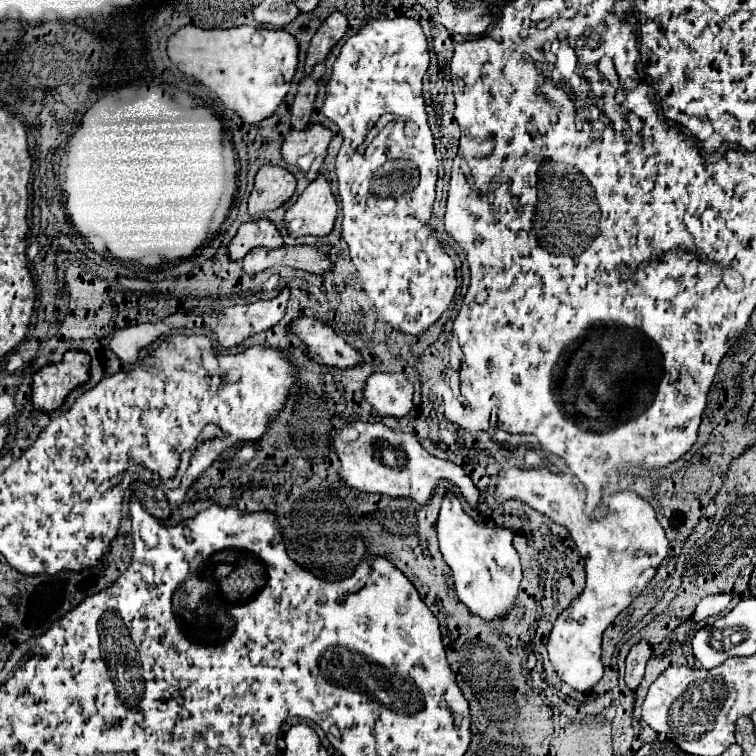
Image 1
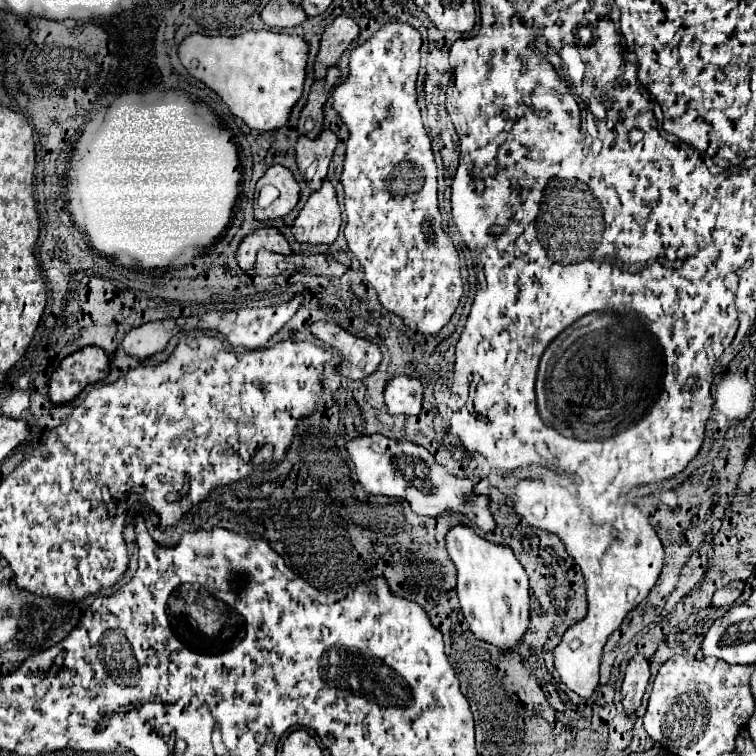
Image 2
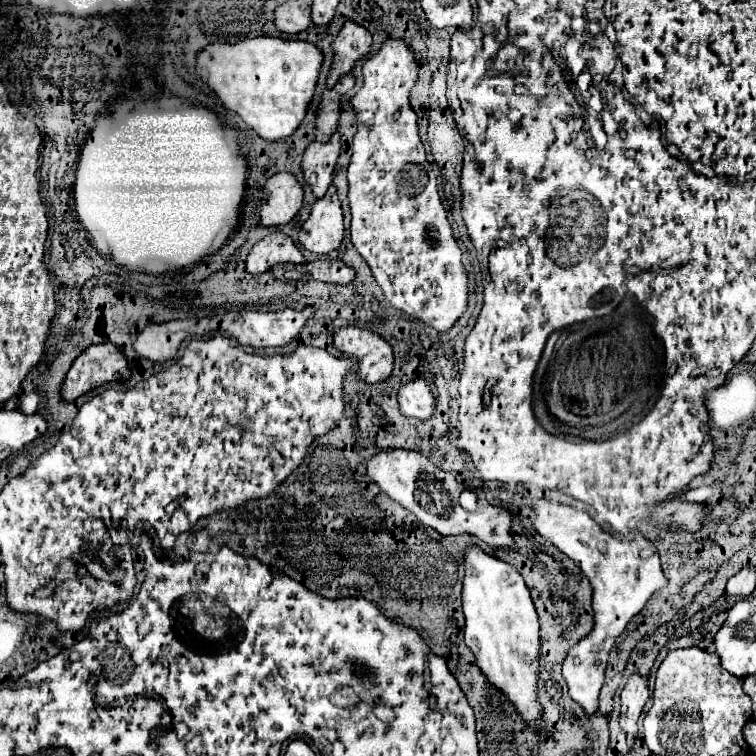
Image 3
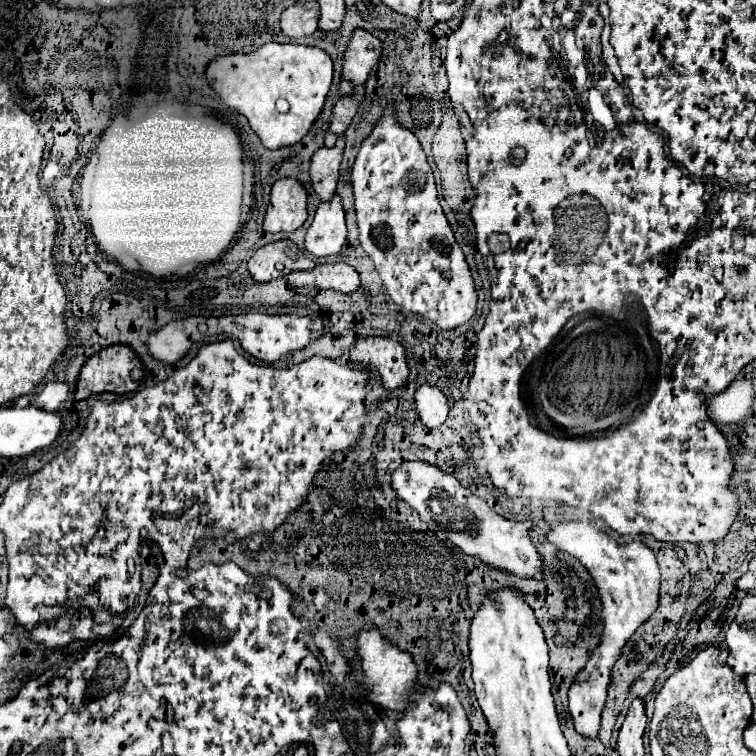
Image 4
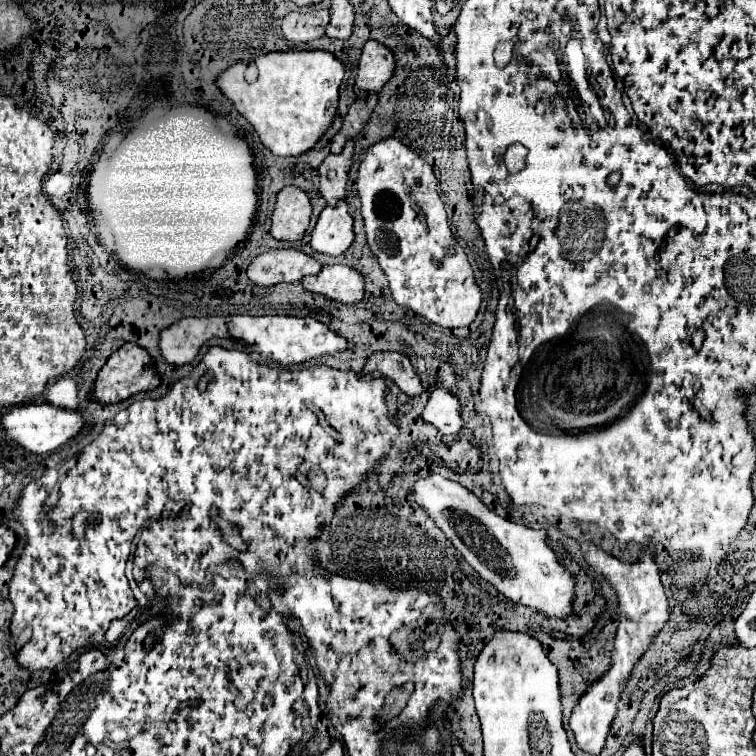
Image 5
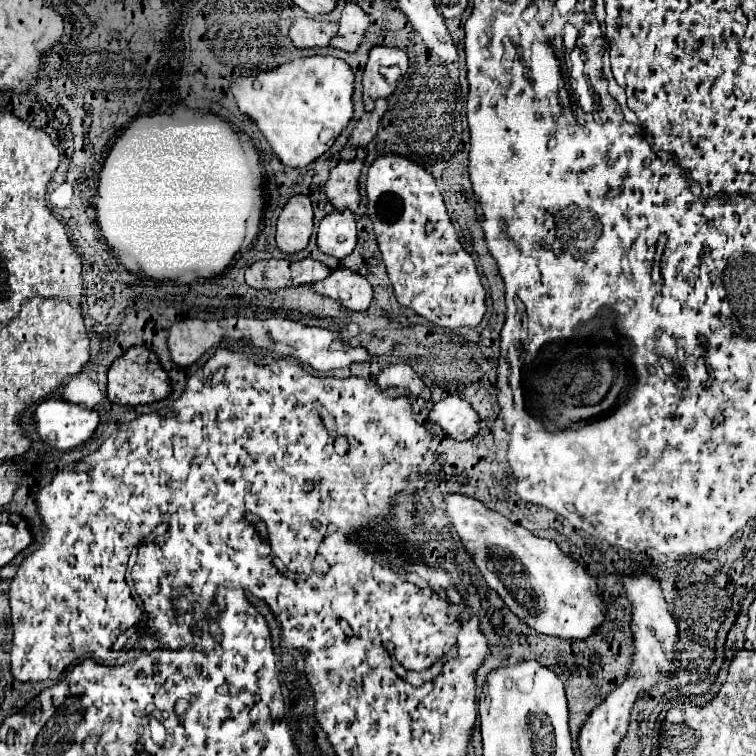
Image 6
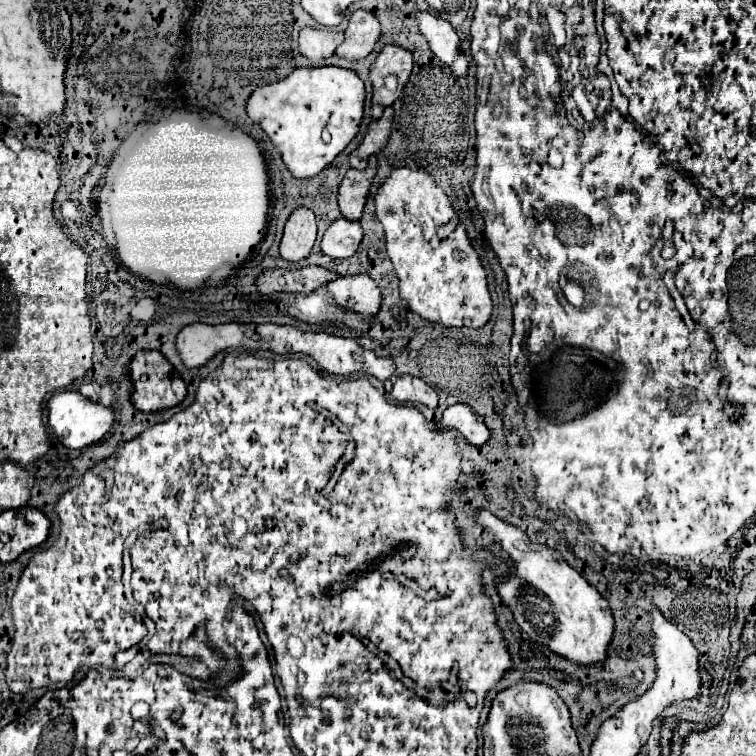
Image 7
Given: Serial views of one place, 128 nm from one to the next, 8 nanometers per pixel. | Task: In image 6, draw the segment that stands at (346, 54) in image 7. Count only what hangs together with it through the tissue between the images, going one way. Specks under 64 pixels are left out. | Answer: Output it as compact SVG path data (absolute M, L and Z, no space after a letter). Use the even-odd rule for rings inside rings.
M346 4L340 18L340 30L332 38L330 46L346 52L356 52L368 26L370 26L370 18L366 16L366 12L356 4Z

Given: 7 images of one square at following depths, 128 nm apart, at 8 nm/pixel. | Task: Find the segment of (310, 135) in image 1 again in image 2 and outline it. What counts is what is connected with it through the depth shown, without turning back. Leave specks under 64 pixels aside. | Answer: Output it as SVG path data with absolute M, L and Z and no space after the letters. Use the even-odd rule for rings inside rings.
M324 130L322 136L318 136L316 140L310 140L306 136L300 136L298 144L296 144L296 162L298 162L298 168L300 172L304 174L306 168L318 160L318 178L314 180L314 190L318 190L326 178L326 172L328 172L328 164L332 160L332 154L334 154L334 148L336 148L336 134L332 130Z

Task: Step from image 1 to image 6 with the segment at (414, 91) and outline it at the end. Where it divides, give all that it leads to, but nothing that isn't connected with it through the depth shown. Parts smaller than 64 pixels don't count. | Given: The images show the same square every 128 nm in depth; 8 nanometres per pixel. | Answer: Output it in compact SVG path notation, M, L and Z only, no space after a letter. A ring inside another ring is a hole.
M380 156L368 170L366 192L368 192L368 214L370 220L374 222L376 242L382 250L384 264L388 266L388 276L392 280L396 300L402 306L412 308L418 316L442 328L478 326L486 314L486 302L484 302L486 290L480 282L474 260L460 244L460 238L446 212L442 194L436 188L434 176L426 172L420 164L410 162L408 158Z

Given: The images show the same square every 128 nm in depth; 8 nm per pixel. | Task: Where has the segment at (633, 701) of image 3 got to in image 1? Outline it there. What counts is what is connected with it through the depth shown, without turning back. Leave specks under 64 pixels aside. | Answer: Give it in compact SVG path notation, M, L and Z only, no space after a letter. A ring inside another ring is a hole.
M642 640L636 646L632 646L632 650L630 650L628 658L626 658L626 674L624 674L624 680L626 680L626 686L632 692L640 686L640 682L644 678L644 666L646 666L650 654L652 654L652 648L648 646L646 640Z

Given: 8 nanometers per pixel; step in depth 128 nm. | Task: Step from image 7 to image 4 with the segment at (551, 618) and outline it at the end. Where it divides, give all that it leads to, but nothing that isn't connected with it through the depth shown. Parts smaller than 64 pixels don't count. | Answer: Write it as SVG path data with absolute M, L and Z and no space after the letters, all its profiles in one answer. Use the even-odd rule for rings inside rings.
M404 462L396 472L392 472L392 488L396 490L398 498L402 498L404 502L408 502L412 508L416 508L420 512L420 518L424 522L428 522L430 528L436 530L436 526L438 526L436 534L448 536L448 540L454 546L458 546L466 556L478 558L480 562L484 562L490 568L504 570L508 574L520 576L520 578L534 578L534 580L544 578L544 558L538 554L538 550L528 534L532 528L532 522L512 522L512 520L498 516L494 510L488 508L488 504L482 498L474 496L452 474L444 474L440 468L430 466L426 462Z

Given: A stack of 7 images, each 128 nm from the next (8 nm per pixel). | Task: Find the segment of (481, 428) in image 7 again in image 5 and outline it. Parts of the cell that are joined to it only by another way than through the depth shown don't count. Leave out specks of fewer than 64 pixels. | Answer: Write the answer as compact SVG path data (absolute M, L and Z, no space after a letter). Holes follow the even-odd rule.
M436 388L430 394L430 400L424 408L422 418L434 424L442 434L458 434L464 426L460 410L462 410L460 402L454 394L450 394L444 388Z

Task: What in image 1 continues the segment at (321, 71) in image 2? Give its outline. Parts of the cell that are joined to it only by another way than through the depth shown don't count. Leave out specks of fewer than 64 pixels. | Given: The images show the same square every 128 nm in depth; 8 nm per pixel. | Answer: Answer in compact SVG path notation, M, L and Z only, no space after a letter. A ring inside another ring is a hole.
M334 12L324 20L324 24L318 28L318 32L310 42L306 56L306 72L310 72L316 64L326 60L326 56L342 40L346 30L348 30L348 20L342 12Z

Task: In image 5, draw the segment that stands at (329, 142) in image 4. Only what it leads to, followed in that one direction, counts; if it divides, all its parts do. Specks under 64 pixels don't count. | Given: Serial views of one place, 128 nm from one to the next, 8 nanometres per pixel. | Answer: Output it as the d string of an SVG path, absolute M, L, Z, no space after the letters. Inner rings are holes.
M370 94L366 98L366 102L364 100L356 100L352 104L350 112L344 118L344 124L342 124L340 132L332 140L332 152L334 154L340 154L342 148L344 148L344 144L346 144L346 140L358 136L364 130L364 126L368 124L368 120L370 120L370 116L372 116L372 112L376 108L376 102L378 102L378 96L376 94Z

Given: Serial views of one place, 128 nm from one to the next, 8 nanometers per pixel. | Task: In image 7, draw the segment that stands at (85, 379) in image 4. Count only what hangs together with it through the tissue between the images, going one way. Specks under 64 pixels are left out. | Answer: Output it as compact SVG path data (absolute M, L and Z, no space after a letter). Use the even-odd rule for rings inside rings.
M158 350L138 352L130 362L130 372L132 372L132 384L134 384L132 404L136 406L136 410L158 412L158 410L166 410L166 408L174 408L186 398L184 380L176 372L176 368Z

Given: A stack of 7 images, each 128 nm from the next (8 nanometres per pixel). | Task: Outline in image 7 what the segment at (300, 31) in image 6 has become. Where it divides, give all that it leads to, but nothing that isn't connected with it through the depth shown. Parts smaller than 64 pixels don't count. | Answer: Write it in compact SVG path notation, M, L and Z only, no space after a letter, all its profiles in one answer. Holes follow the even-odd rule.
M304 28L300 32L300 52L312 62L318 64L322 58L328 58L334 54L336 46L344 42L342 32L326 32L326 30L314 30L314 28Z

